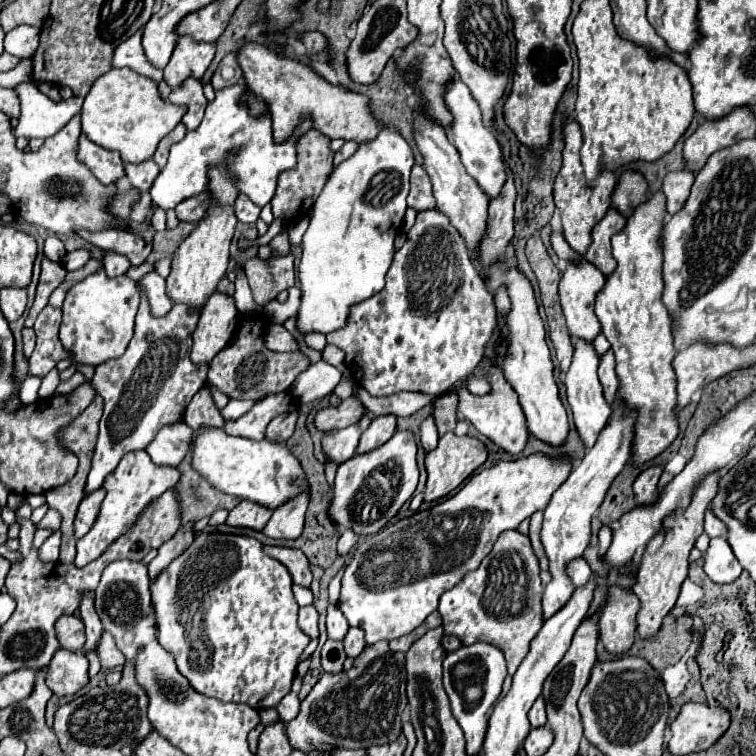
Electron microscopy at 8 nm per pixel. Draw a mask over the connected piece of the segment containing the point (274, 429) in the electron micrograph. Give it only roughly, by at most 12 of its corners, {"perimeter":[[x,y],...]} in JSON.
{"perimeter":[[298,412],[276,416],[266,426],[266,438],[286,442],[294,432]]}

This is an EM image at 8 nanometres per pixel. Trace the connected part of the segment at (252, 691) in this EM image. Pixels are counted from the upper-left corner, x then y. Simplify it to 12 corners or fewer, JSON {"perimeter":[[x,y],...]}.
{"perimeter":[[198,534],[150,586],[194,690],[274,708],[308,646],[288,568]]}

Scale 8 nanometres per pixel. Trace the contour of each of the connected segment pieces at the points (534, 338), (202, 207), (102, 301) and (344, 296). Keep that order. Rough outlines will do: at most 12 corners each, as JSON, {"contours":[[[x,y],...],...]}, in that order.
{"contours":[[[490,266],[490,290],[506,284],[510,356],[528,432],[550,446],[570,426],[558,396],[534,290],[516,268]],[[206,192],[186,198],[174,210],[182,222],[198,222],[210,206]],[[104,268],[62,304],[72,364],[122,356],[140,290]],[[388,128],[332,170],[302,240],[296,330],[384,288],[410,144]]]}

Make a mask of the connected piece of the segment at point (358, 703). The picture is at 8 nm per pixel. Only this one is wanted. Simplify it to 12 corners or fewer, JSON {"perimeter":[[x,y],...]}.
{"perimeter":[[366,646],[286,724],[300,752],[390,744],[406,656]]}

